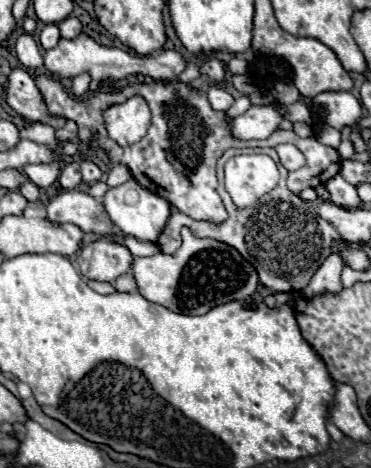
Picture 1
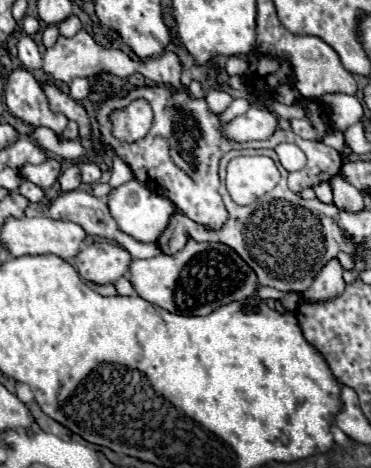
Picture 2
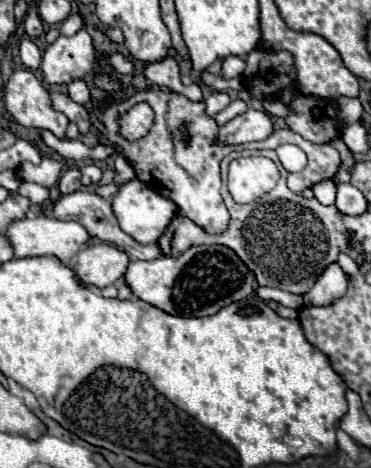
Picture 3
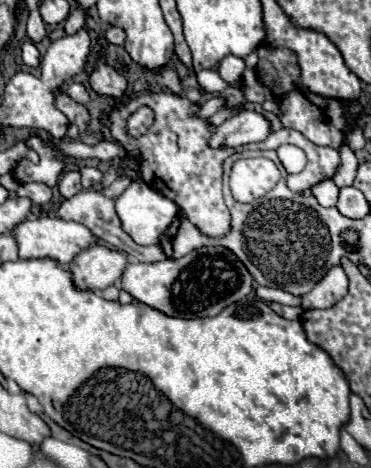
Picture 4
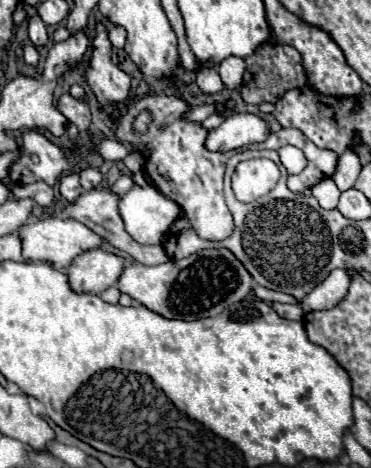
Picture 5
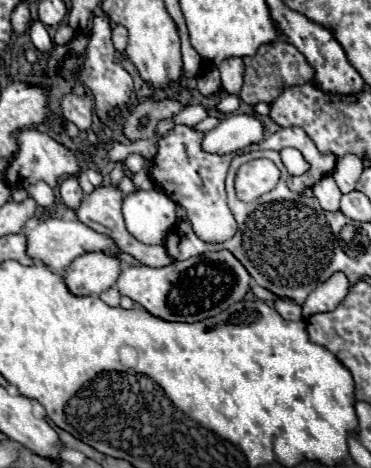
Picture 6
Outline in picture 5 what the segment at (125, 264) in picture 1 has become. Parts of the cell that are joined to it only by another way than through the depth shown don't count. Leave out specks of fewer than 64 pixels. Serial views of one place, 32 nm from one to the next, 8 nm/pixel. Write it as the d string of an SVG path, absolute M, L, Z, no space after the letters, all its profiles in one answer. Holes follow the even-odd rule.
M92 248L78 254L66 268L74 292L104 292L114 286L124 270L124 258L104 248Z

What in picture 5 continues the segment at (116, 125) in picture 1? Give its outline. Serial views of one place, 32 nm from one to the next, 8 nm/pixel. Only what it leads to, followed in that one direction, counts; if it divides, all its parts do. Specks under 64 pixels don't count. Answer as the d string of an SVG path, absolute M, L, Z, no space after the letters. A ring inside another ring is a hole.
M144 110L144 112L140 112L136 118L134 118L134 122L132 122L132 128L134 128L134 132L146 132L148 130L148 124L152 122L152 114L148 112L148 110Z

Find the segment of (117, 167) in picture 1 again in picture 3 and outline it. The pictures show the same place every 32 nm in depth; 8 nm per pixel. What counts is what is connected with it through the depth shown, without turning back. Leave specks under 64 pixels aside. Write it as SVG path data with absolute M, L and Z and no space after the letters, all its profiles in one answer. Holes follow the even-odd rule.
M117 156L114 162L115 177L113 182L115 184L123 184L134 178L136 173L130 164L122 156Z

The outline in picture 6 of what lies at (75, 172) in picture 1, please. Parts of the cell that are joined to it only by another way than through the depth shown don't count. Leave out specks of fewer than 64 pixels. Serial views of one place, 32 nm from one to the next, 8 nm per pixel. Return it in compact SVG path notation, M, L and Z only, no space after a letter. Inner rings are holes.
M78 176L64 178L60 184L60 194L62 194L62 200L68 208L76 208L76 200L80 200L80 196L84 196L84 192L78 184Z

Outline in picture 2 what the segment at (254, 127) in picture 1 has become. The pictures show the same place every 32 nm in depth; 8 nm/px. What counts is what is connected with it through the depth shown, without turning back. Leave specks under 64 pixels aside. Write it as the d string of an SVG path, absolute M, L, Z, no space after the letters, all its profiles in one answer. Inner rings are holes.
M250 106L250 110L242 116L236 116L232 122L224 126L224 134L236 142L248 140L266 140L278 126L278 116L268 108Z

